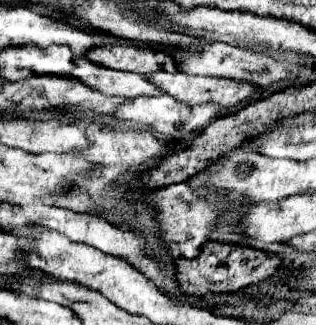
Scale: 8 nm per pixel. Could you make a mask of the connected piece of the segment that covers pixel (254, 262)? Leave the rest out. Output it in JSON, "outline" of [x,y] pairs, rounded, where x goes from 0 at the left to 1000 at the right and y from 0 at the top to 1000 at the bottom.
{"outline":[[[661,742],[642,754],[630,791],[617,797],[566,797],[560,803],[560,852],[573,865],[573,895],[592,908],[649,908],[661,895],[756,895],[763,883],[839,865],[864,852],[889,828],[896,797],[883,785],[839,778],[807,760],[769,760],[712,742]]]}

